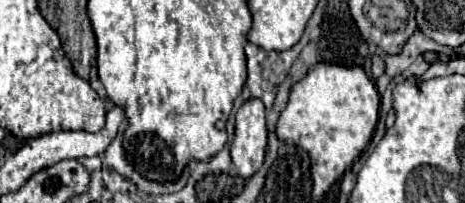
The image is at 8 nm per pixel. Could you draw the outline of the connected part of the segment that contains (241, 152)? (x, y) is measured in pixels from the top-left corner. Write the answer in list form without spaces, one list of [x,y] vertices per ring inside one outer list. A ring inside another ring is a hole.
[[[249,99],[235,117],[234,139],[231,142],[231,174],[243,179],[251,177],[263,163],[267,147],[265,107],[259,99]]]

